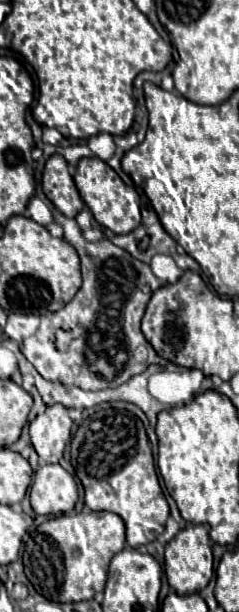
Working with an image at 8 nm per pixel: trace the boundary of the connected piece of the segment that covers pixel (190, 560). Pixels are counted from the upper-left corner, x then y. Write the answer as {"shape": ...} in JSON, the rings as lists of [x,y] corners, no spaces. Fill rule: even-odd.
{"shape":[[[187,525],[165,545],[165,575],[169,587],[177,595],[189,595],[201,591],[213,575],[213,555],[211,555],[211,537],[207,525]]]}

